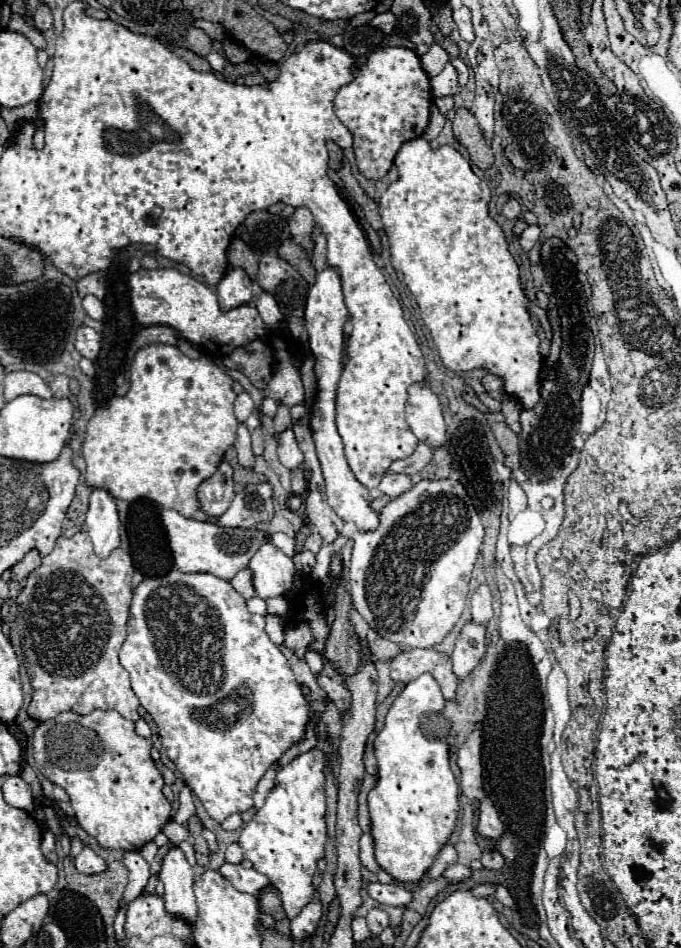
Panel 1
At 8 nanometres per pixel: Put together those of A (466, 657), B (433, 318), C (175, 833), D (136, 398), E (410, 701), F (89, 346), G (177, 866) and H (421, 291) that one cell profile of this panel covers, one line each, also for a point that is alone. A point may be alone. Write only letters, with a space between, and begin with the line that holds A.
A
B H
C
D
E
F
G

